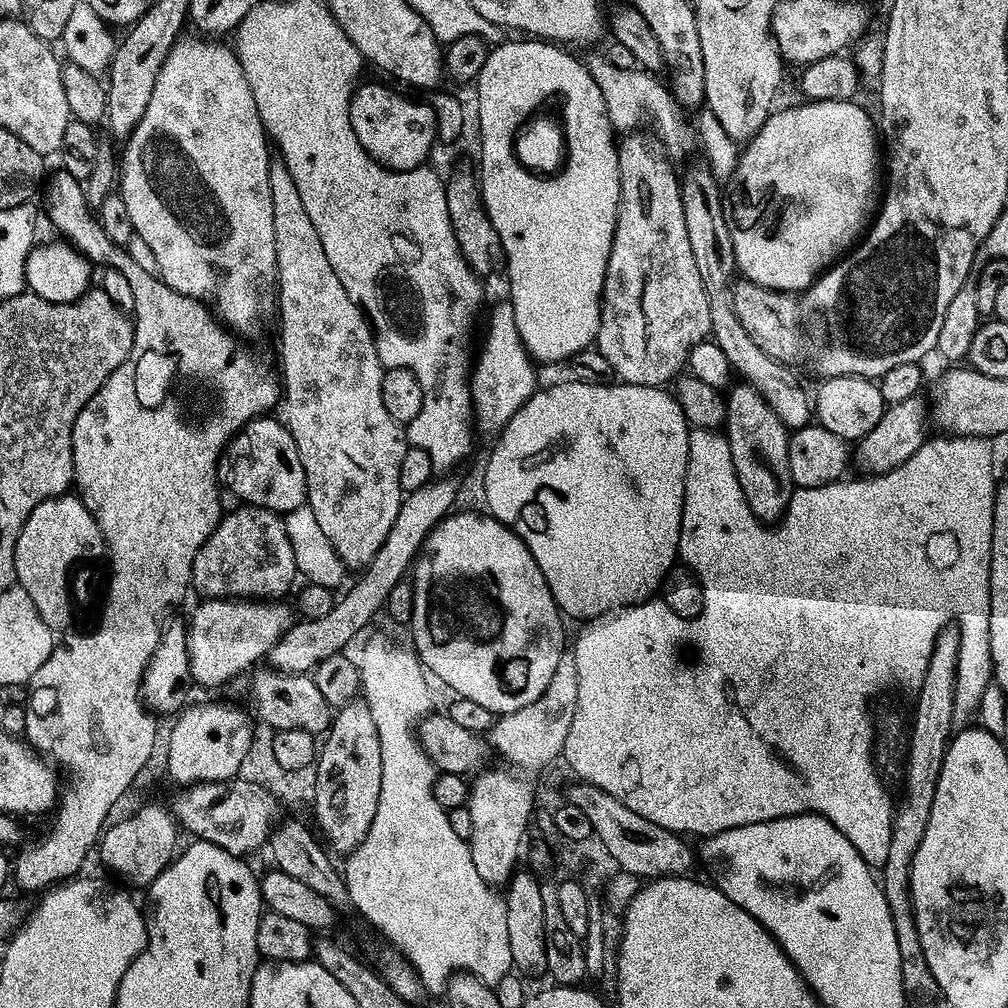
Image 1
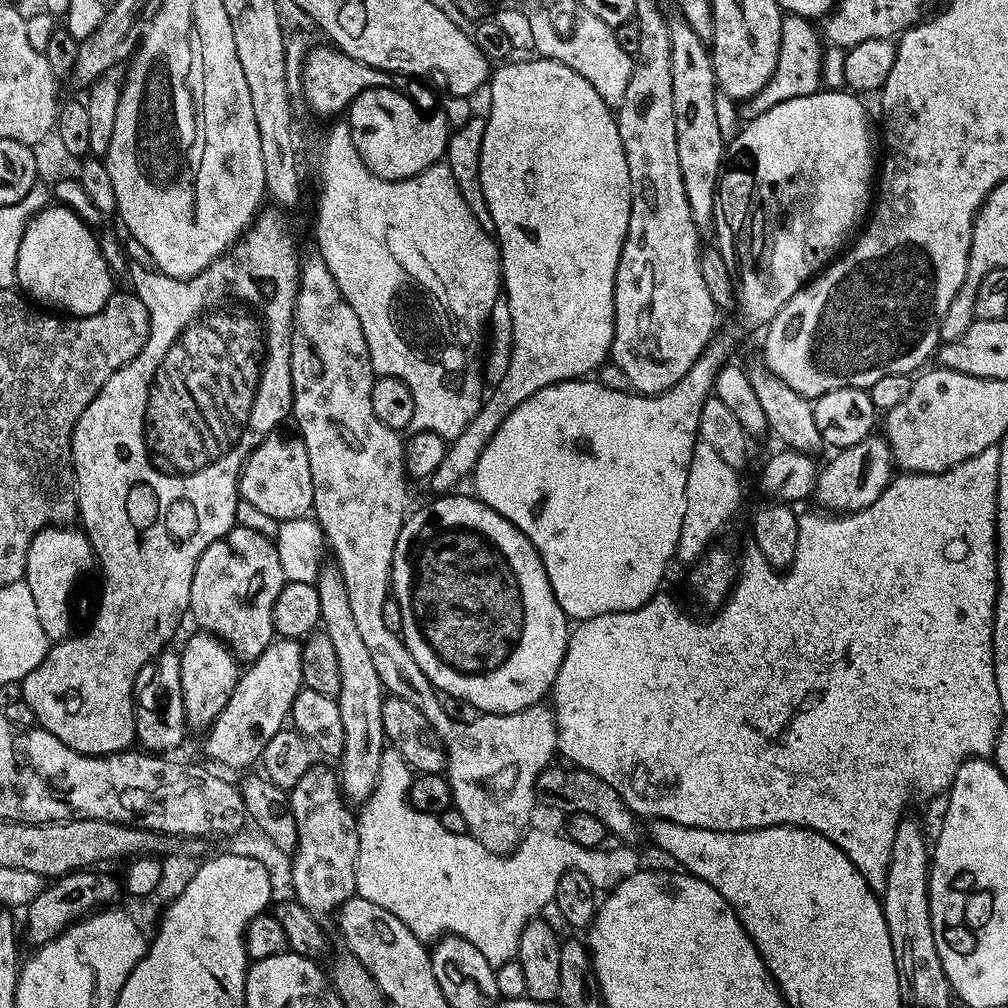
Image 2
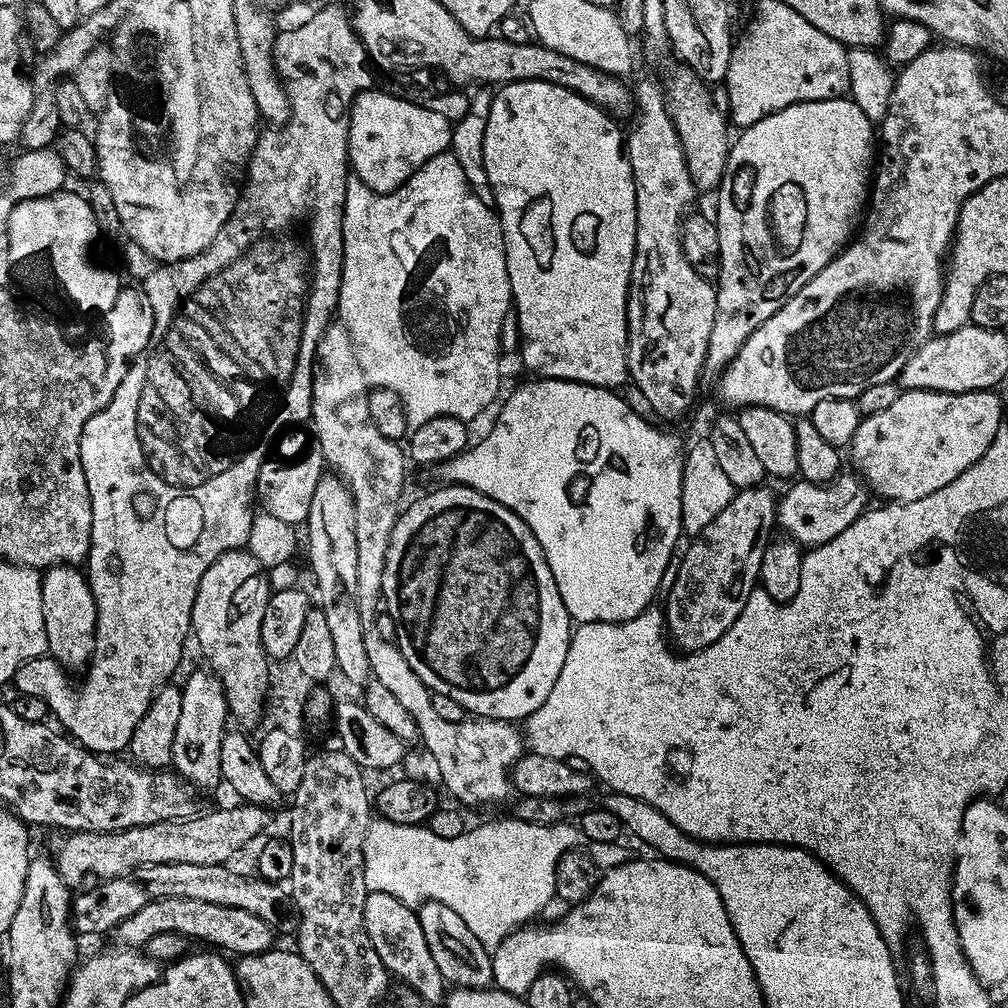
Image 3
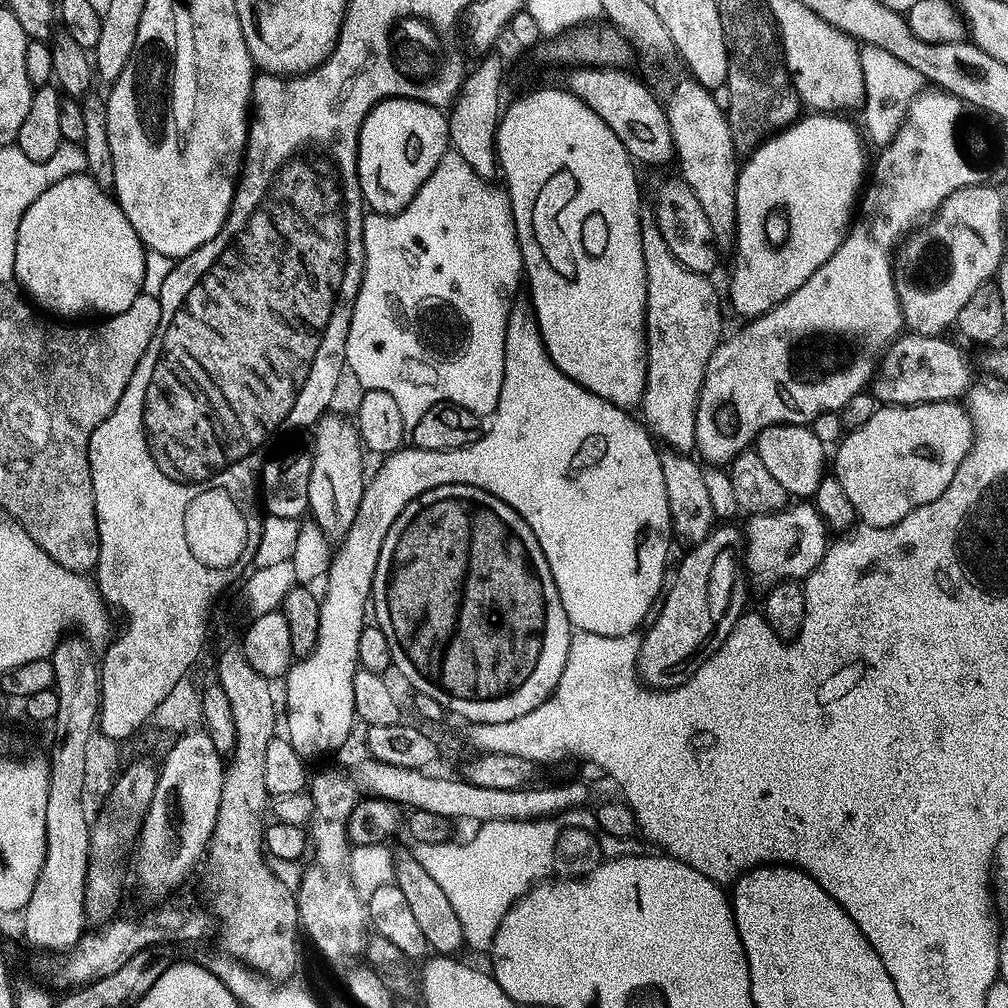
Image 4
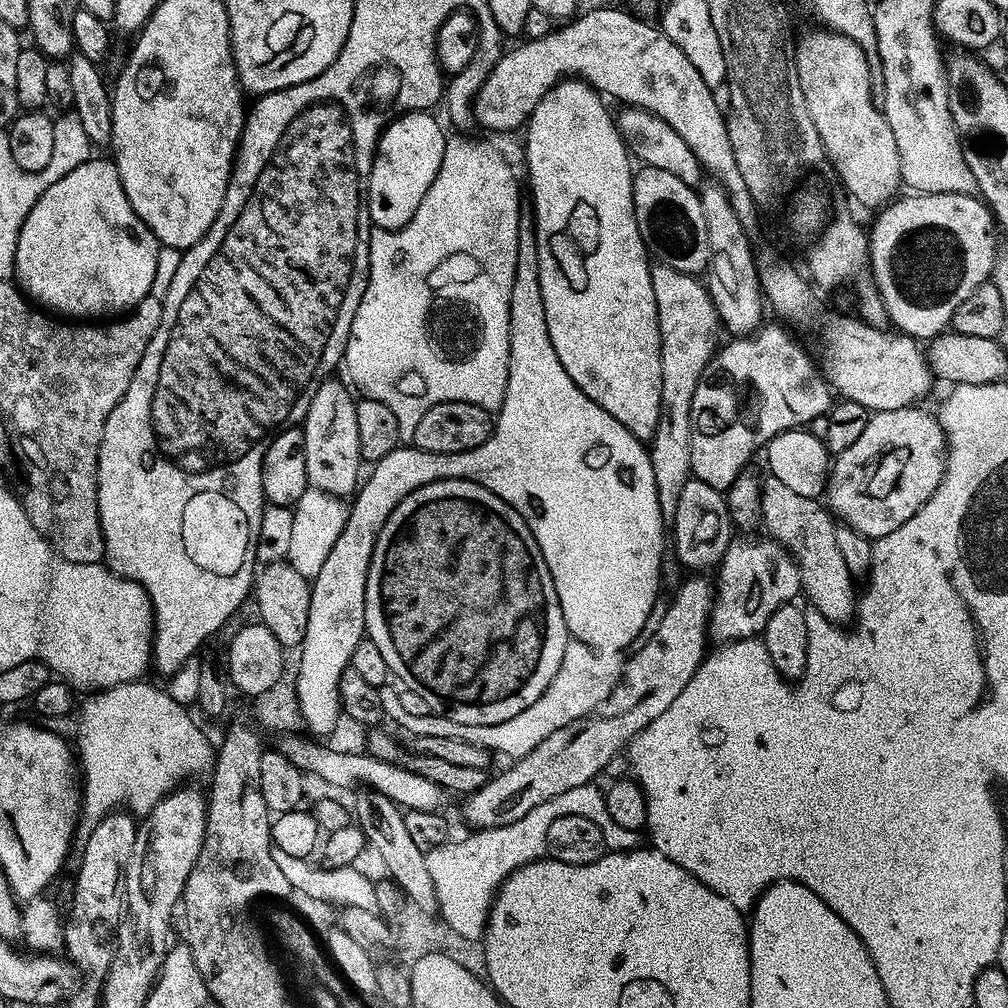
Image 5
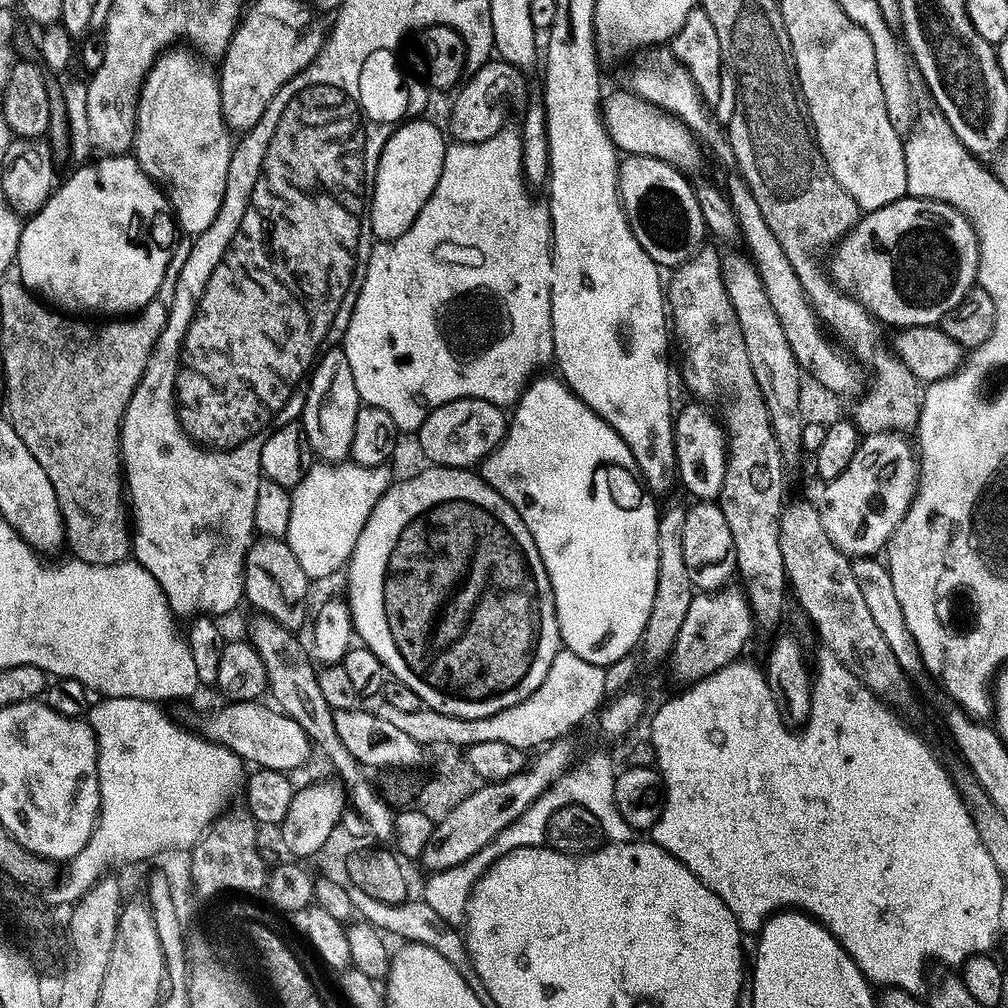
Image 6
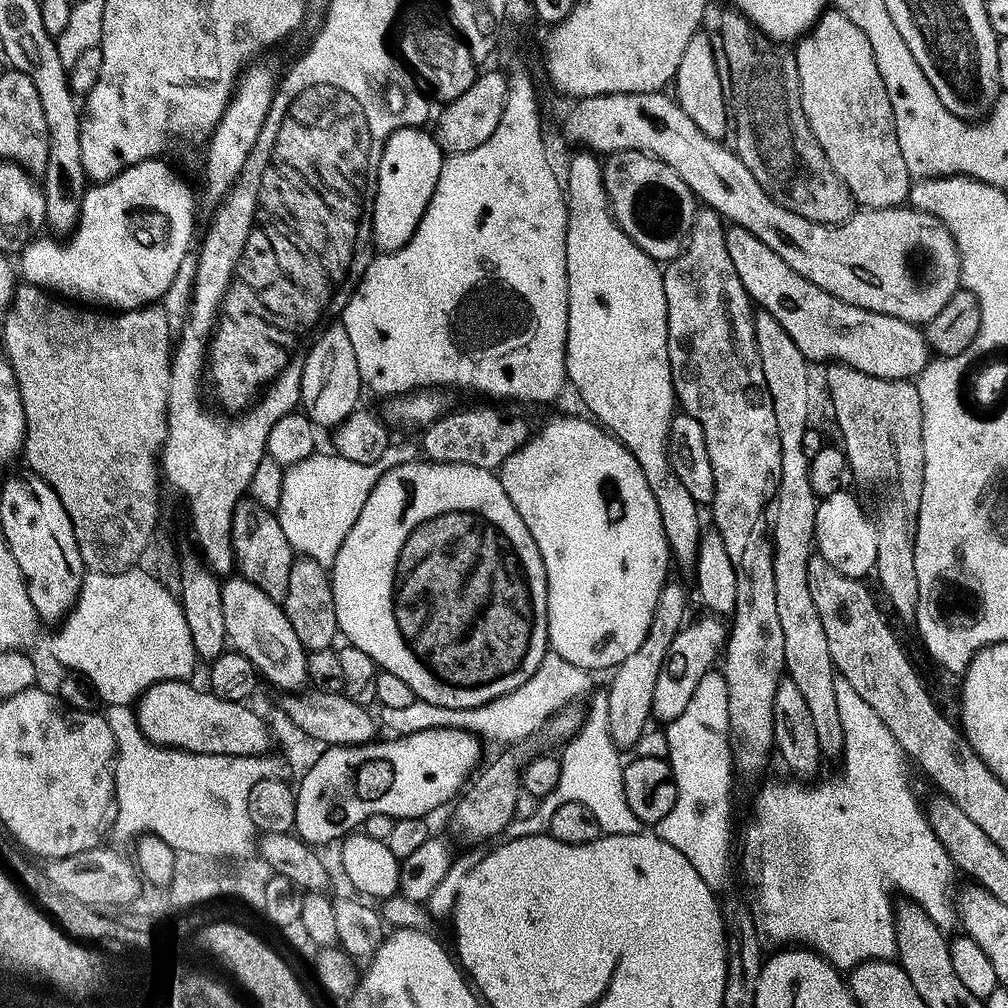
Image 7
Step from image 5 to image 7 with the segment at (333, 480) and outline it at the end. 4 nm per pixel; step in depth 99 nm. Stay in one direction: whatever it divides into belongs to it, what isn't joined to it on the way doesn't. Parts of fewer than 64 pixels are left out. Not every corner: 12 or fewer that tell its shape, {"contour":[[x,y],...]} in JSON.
{"contour":[[343,323],[302,360],[300,403],[335,429],[357,411],[358,358]]}

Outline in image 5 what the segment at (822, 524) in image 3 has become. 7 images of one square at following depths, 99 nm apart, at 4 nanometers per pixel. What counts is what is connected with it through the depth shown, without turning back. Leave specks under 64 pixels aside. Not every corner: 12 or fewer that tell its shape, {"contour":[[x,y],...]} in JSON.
{"contour":[[771,538],[733,539],[710,624],[724,642],[763,633],[801,595]]}

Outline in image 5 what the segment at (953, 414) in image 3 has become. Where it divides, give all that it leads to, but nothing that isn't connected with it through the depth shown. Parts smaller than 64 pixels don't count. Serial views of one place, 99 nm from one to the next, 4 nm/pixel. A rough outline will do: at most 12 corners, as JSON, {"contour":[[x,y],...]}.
{"contour":[[871,413],[831,465],[827,507],[901,528],[944,477],[939,419]]}

